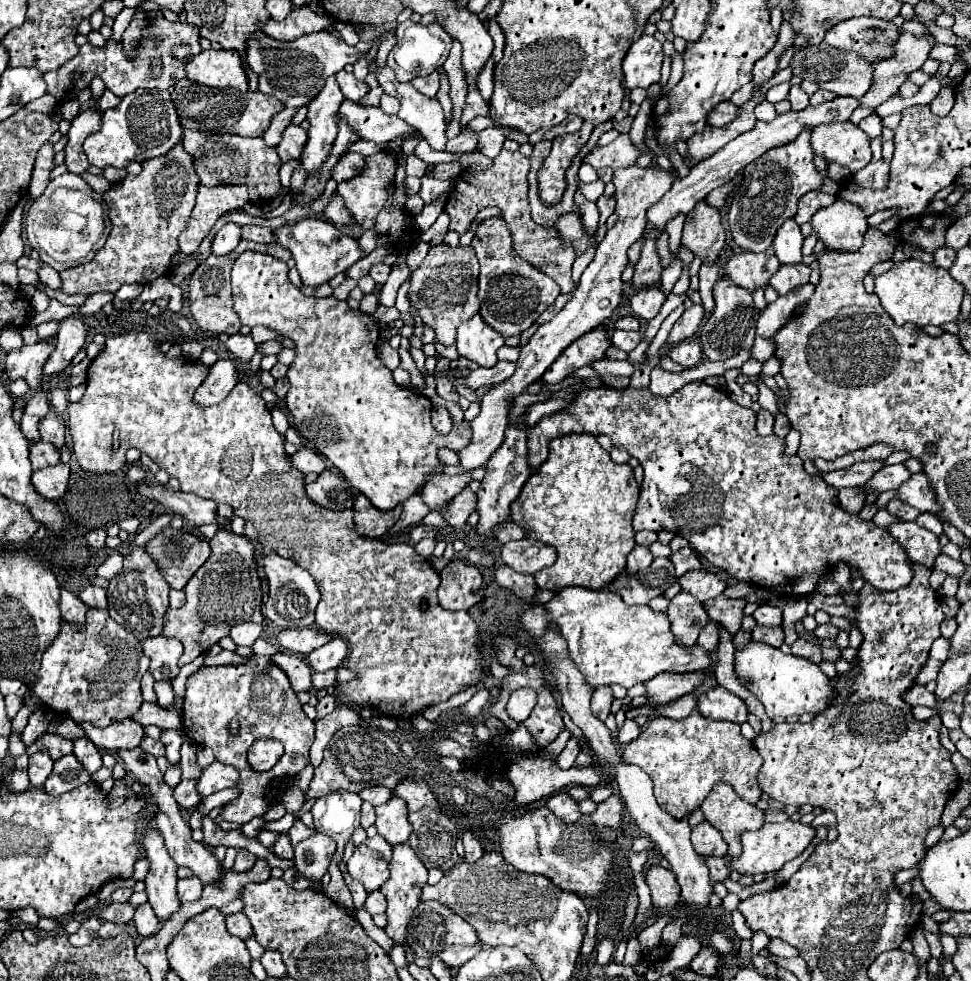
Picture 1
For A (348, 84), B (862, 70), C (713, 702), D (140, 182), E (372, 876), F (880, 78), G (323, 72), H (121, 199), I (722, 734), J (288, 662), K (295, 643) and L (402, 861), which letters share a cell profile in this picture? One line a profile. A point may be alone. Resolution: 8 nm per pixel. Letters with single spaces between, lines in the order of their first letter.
A
B
C
D H
E
F
G
I
J
K
L

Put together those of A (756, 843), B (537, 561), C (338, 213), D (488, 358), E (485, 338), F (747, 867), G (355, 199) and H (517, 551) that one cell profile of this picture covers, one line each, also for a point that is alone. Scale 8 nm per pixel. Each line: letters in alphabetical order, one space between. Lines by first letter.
A F
B H
C
D E
G

